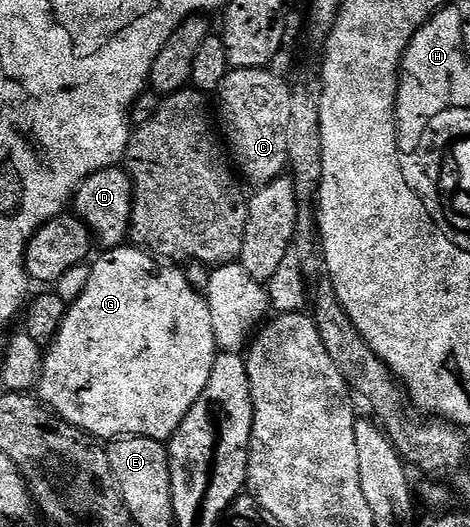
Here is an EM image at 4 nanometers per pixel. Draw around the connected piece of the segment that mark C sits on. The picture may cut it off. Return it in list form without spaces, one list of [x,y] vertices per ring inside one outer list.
[[[236,68],[228,72],[225,82],[222,83],[221,88],[217,93],[217,99],[219,99],[219,112],[217,108],[217,118],[219,118],[219,126],[224,136],[228,151],[230,152],[232,161],[238,170],[238,173],[242,176],[242,179],[249,183],[251,182],[255,188],[263,187],[267,184],[271,184],[281,175],[284,175],[284,172],[288,169],[290,160],[288,158],[288,142],[289,142],[289,126],[292,124],[292,89],[288,87],[287,83],[282,77],[274,75],[270,69],[262,68]]]

